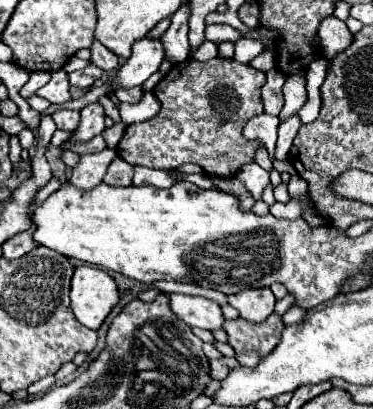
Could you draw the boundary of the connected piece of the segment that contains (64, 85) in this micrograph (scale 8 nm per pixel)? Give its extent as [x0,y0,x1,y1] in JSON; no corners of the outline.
[36,69,72,105]

